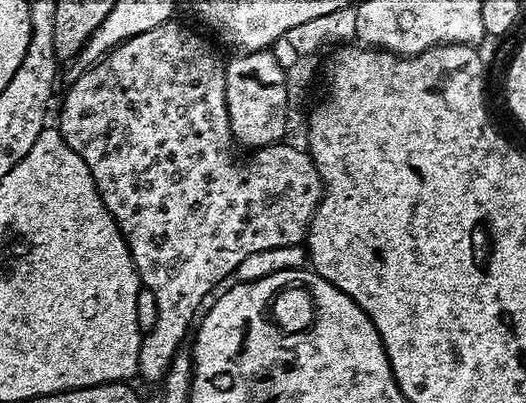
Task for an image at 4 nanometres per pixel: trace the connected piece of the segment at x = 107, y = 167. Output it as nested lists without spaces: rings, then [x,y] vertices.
[[[172,20],[157,28],[149,28],[149,32],[141,32],[141,36],[133,36],[125,40],[120,46],[115,46],[110,52],[104,54],[100,62],[86,67],[82,71],[83,75],[68,88],[67,95],[63,98],[63,107],[59,110],[57,129],[60,136],[65,140],[65,144],[69,144],[69,148],[73,148],[73,152],[77,152],[77,156],[81,156],[81,160],[85,160],[95,181],[97,192],[109,216],[113,216],[129,248],[131,259],[139,273],[140,283],[146,289],[151,290],[153,296],[157,296],[157,321],[153,324],[153,328],[140,337],[138,348],[138,377],[147,382],[154,382],[154,384],[162,382],[174,356],[182,349],[186,334],[188,337],[201,307],[208,301],[207,293],[218,282],[226,283],[228,281],[226,278],[230,279],[234,275],[237,264],[241,264],[241,260],[245,260],[245,256],[251,255],[252,252],[265,252],[265,248],[300,245],[306,239],[307,229],[311,227],[315,210],[323,198],[323,181],[319,175],[319,169],[316,168],[315,161],[306,149],[299,147],[298,150],[295,146],[287,146],[286,141],[281,141],[250,151],[246,155],[248,158],[235,158],[237,143],[231,136],[229,112],[225,104],[226,71],[224,59],[222,57],[219,59],[218,52],[197,31],[182,26],[178,20]]]

